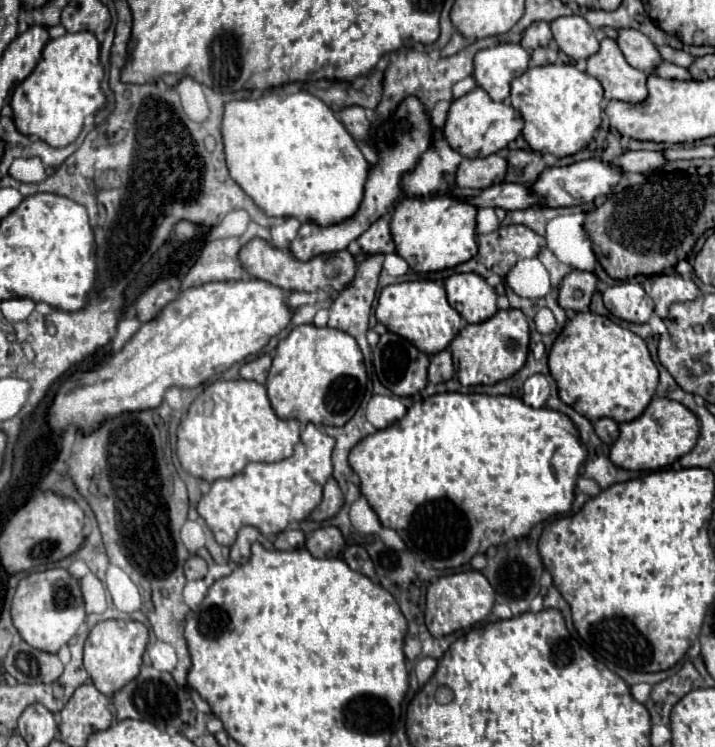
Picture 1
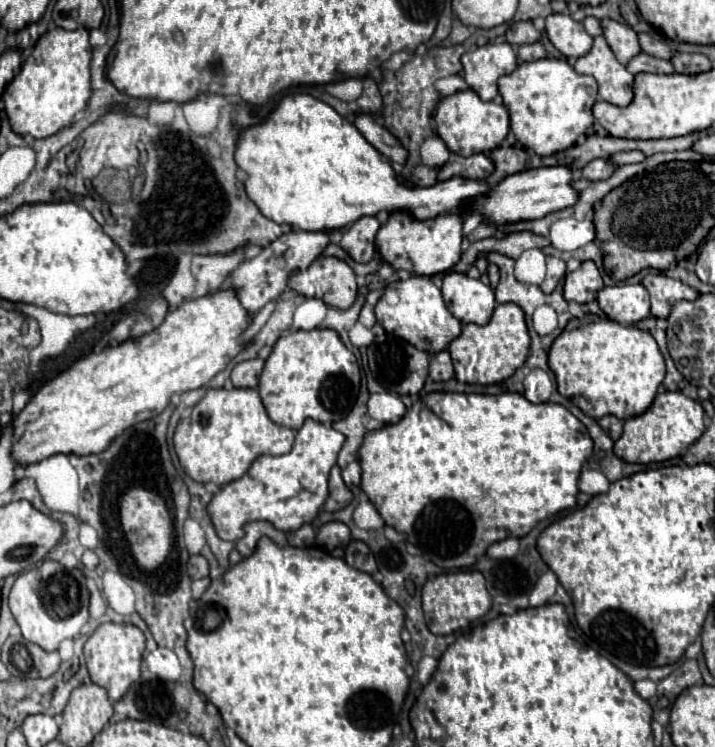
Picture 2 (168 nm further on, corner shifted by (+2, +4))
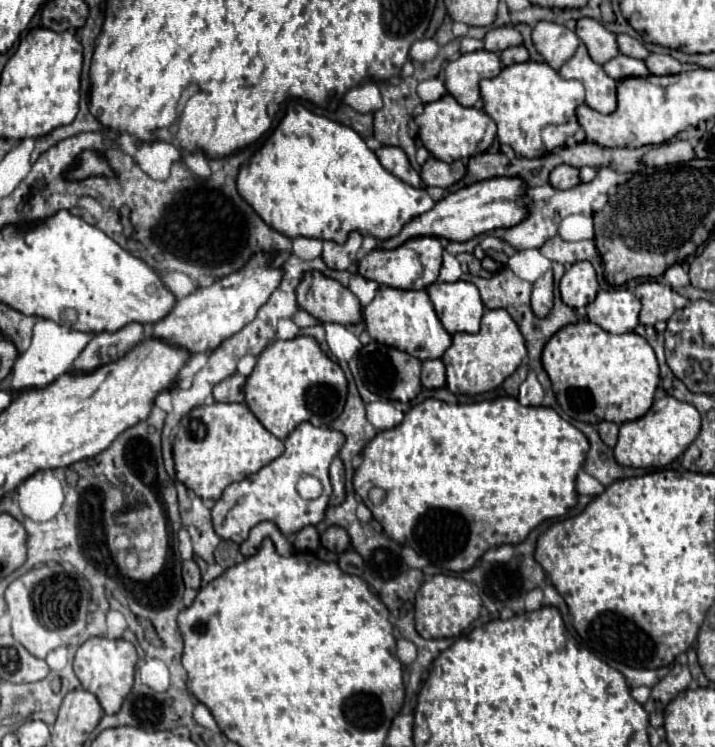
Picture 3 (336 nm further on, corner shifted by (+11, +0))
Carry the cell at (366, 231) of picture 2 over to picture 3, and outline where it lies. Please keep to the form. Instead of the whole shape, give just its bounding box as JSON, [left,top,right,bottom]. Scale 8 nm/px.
[322,231,362,271]

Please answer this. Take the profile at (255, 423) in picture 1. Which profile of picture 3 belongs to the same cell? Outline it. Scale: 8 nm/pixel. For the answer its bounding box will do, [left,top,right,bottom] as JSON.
[174,403,284,499]

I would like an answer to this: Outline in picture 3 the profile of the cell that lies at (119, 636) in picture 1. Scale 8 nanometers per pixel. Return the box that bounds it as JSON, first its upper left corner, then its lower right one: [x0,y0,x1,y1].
[74,637,138,713]

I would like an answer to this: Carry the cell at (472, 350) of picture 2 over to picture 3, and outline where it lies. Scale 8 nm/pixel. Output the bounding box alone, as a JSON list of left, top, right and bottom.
[442,309,526,395]

